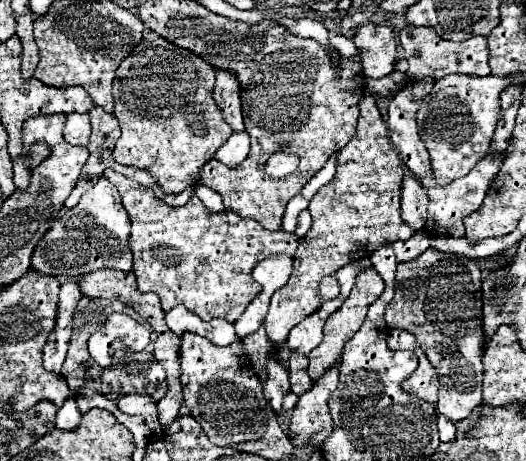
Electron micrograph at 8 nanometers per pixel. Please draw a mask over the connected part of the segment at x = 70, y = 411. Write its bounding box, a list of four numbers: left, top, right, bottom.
[56,398,80,430]

